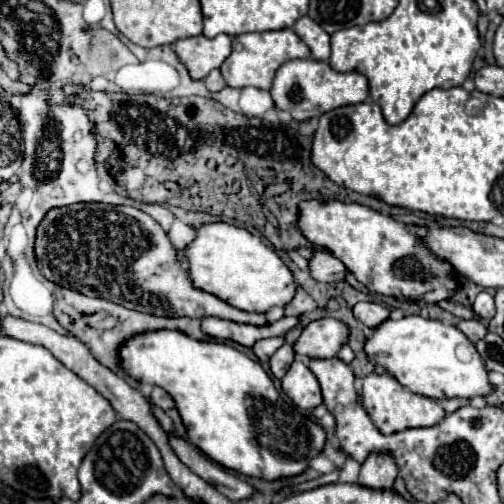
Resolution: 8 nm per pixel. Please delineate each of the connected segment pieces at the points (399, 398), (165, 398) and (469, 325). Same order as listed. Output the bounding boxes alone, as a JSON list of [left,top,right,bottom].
[[362,373,446,435],[152,387,174,411],[456,321,486,343]]

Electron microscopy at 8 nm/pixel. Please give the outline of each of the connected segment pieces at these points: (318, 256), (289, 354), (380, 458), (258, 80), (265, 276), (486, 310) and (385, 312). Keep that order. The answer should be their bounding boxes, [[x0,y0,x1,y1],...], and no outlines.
[[308,251,346,281],[270,343,296,379],[358,453,398,489],[220,29,310,91],[184,223,296,313],[472,291,494,319],[352,303,390,329]]

